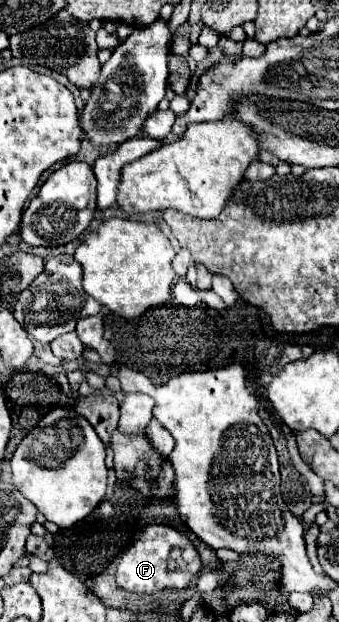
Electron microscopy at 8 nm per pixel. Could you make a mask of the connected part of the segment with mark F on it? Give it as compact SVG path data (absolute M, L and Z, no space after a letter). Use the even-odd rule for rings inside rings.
M146 525L140 533L140 537L132 543L132 547L122 555L118 569L116 569L116 583L120 587L126 587L126 591L138 593L138 595L150 595L154 591L166 589L170 587L170 571L168 571L168 559L172 549L178 547L182 553L184 563L188 563L186 567L202 567L200 555L194 549L194 545L182 535L178 533L174 527L170 525Z

